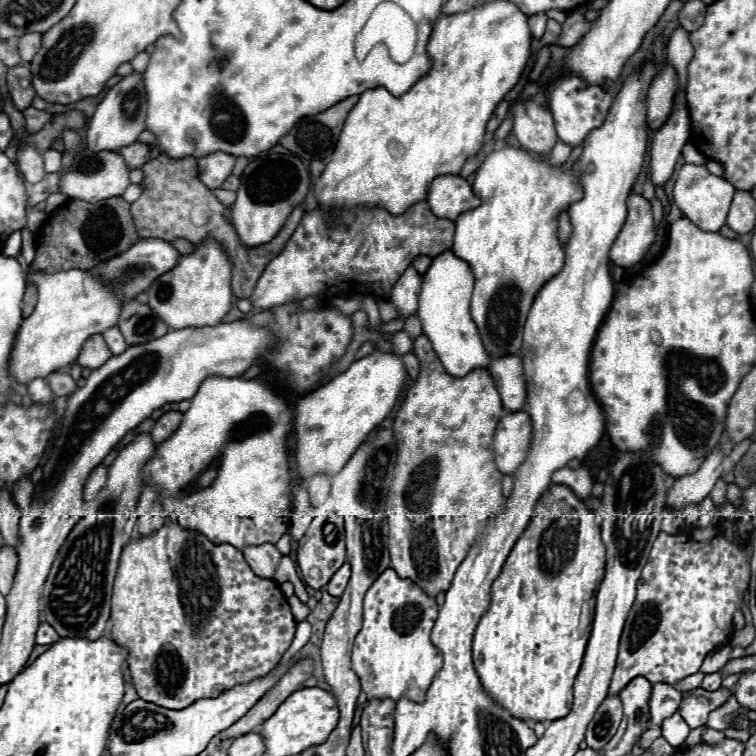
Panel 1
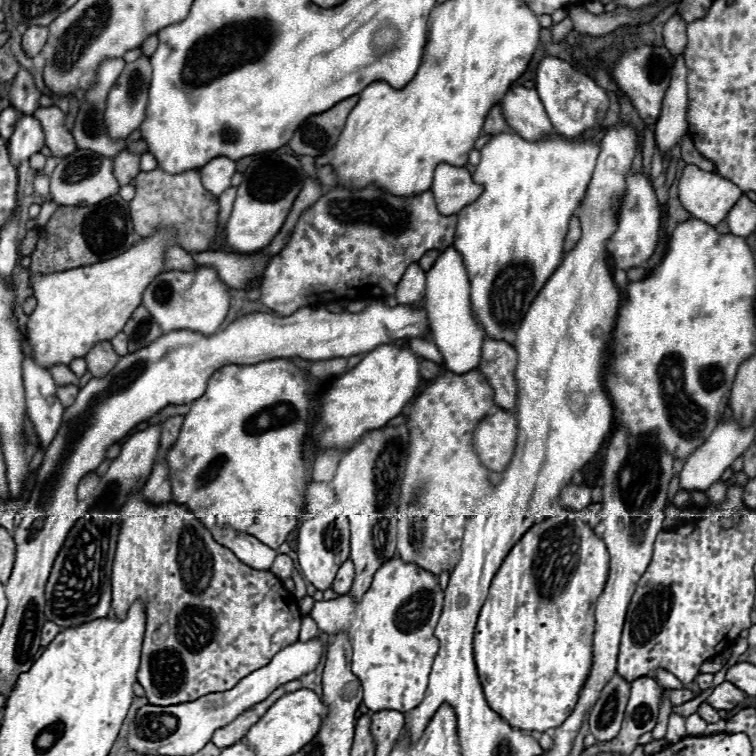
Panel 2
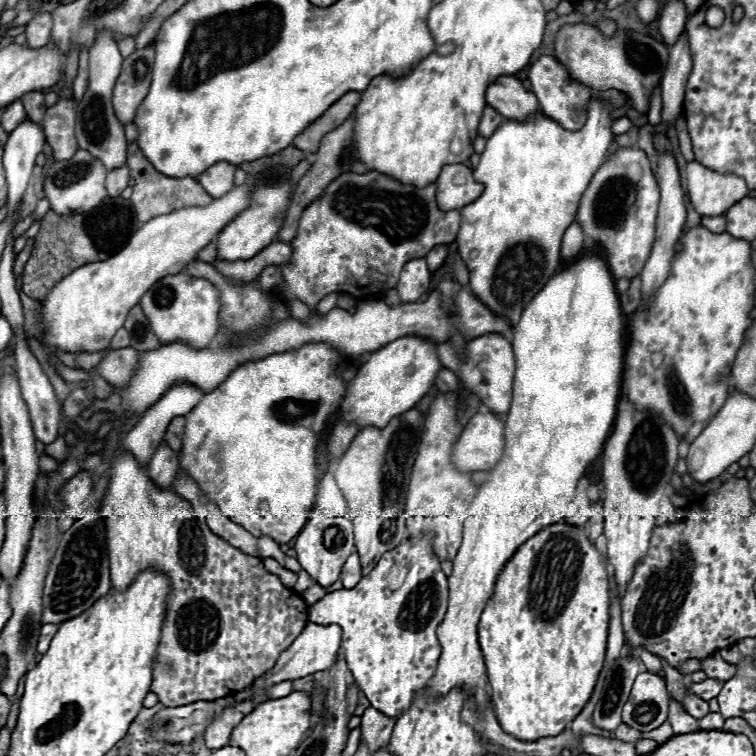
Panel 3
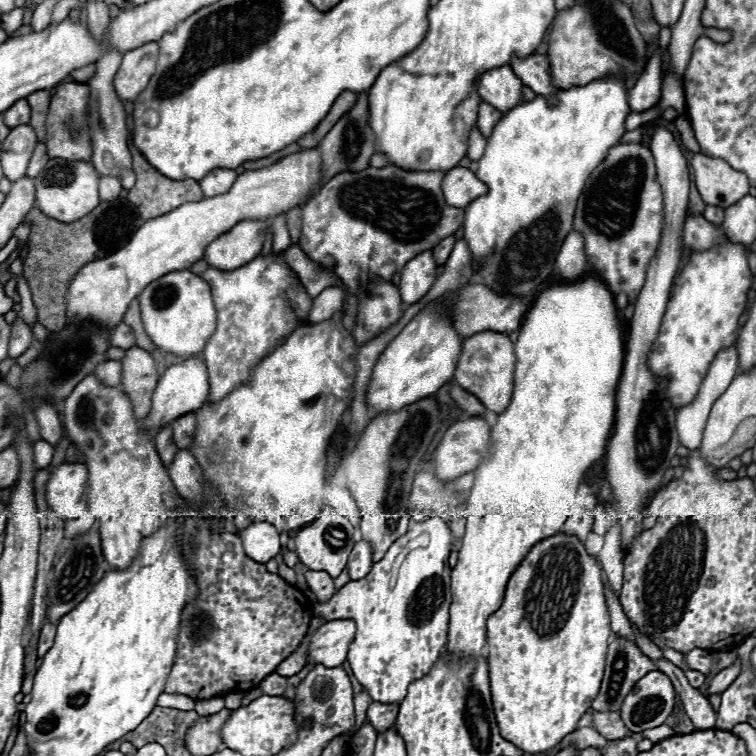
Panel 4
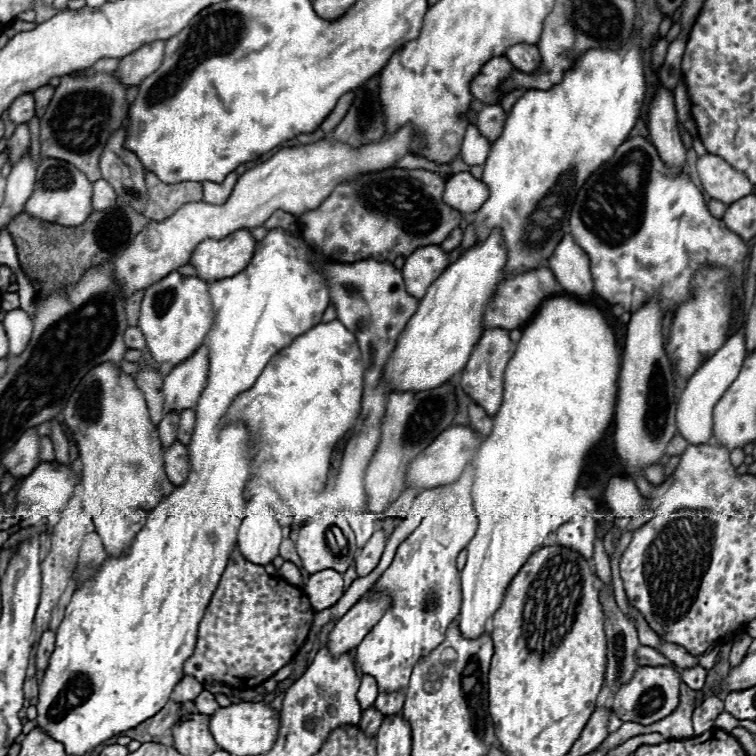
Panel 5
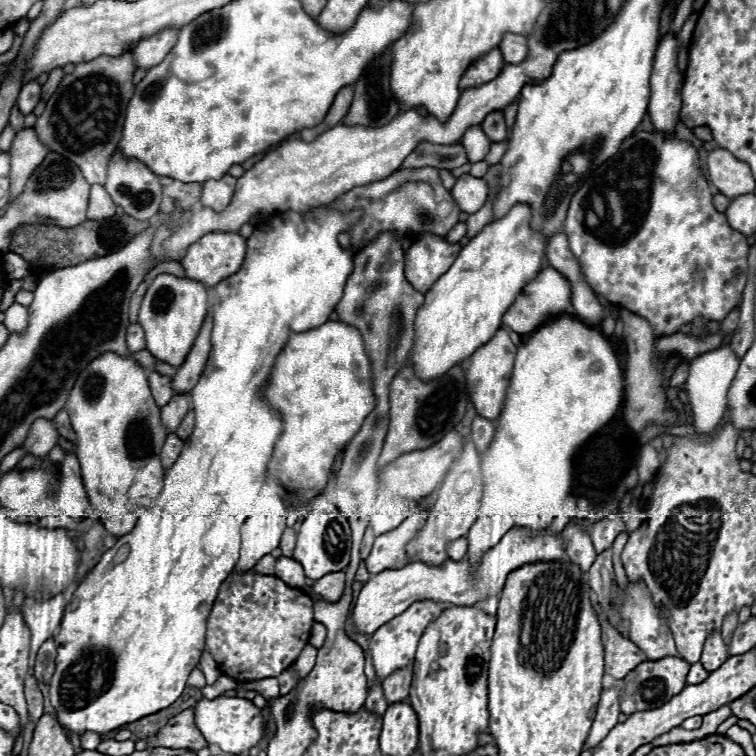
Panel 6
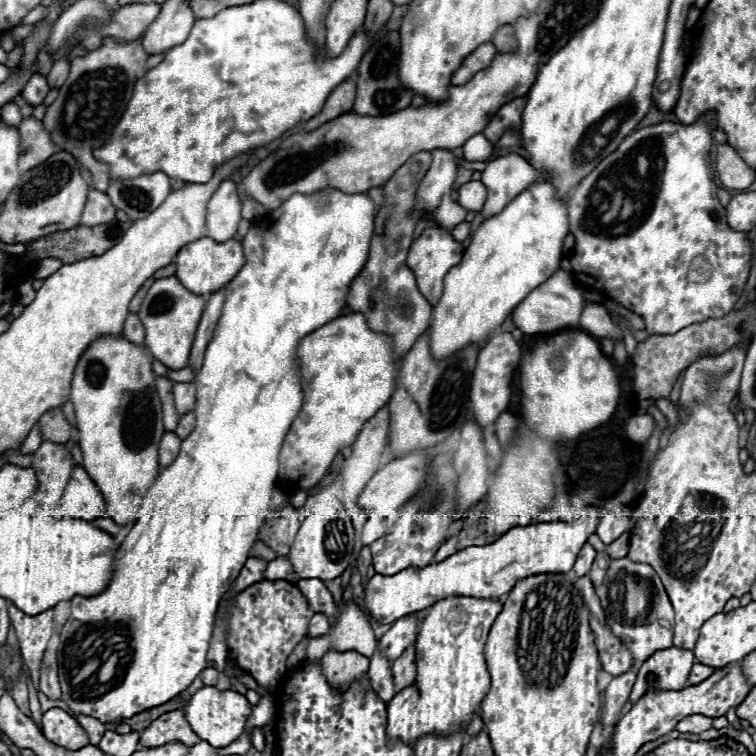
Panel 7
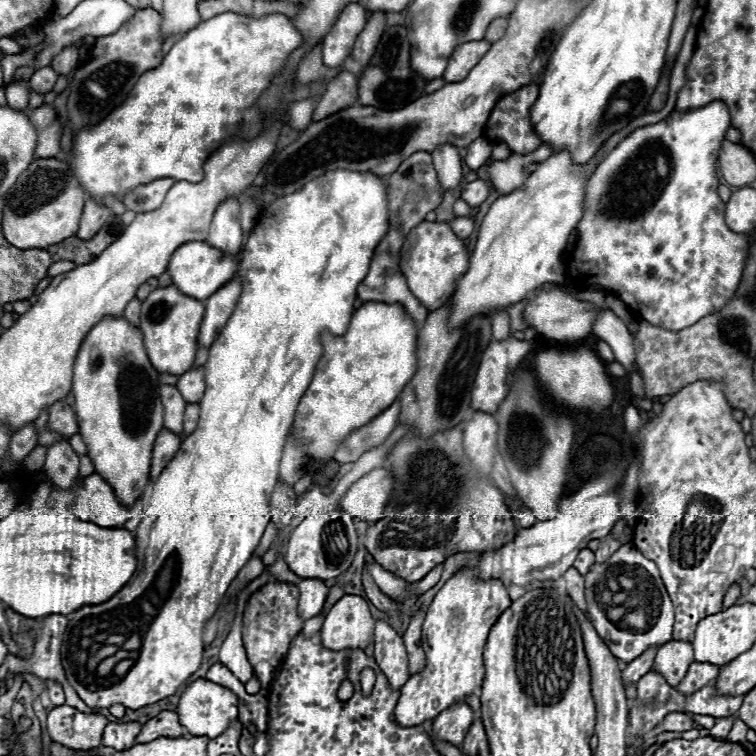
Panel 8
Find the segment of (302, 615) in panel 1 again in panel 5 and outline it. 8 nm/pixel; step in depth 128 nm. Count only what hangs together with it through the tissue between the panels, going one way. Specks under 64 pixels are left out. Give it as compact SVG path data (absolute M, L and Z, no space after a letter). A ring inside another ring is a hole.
M468 466L462 476L444 488L438 500L428 508L420 526L398 546L392 564L382 572L382 576L372 584L372 592L384 594L390 598L388 608L382 618L370 628L364 640L356 646L356 668L360 674L368 674L378 684L378 694L382 692L398 692L408 688L408 680L412 668L420 658L428 656L438 644L444 642L446 628L460 614L462 606L462 590L460 590L460 572L456 568L458 552L468 544L468 540L476 534L476 518L472 512L472 466Z

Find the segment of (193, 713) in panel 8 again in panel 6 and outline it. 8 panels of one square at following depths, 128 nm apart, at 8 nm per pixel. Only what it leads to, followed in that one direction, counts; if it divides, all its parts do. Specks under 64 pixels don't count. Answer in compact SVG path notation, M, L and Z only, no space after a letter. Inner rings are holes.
M218 696L214 700L200 700L194 706L194 714L196 714L196 726L202 732L202 736L208 740L208 744L214 744L228 754L244 754L250 748L254 748L264 736L262 710L256 708L246 698Z

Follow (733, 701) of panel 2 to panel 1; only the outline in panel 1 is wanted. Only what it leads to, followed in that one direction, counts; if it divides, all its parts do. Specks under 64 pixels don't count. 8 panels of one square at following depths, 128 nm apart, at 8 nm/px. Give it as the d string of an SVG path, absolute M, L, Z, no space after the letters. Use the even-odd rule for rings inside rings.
M694 688L682 694L682 702L678 708L678 714L684 718L684 722L690 728L700 728L706 726L708 722L708 714L712 710L716 710L720 704L724 704L724 700L728 700L728 696L732 694L732 690L716 690L716 692L708 692L702 688Z

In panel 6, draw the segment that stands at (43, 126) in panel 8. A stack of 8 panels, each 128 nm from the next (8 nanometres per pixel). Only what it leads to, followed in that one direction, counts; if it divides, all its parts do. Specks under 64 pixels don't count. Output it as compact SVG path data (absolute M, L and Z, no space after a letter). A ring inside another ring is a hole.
M24 128L16 134L10 148L10 202L24 192L30 174L40 166L46 154L48 148L36 140L36 132L32 128Z

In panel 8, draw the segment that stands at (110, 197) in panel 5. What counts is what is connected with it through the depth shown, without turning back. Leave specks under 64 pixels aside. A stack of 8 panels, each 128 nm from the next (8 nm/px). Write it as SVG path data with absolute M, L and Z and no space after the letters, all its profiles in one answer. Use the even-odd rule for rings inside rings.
M88 198L88 200L86 200L86 206L84 206L84 212L82 212L78 236L80 236L82 240L92 238L92 236L106 224L106 220L108 220L110 216L112 216L112 212L110 212L106 206L102 206L102 204L98 204L96 200Z

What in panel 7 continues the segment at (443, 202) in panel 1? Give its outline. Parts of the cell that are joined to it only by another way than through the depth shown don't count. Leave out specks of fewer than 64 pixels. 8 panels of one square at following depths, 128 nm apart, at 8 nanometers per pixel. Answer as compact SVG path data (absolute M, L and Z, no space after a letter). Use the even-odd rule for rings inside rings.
M472 180L466 182L458 188L458 202L472 212L480 212L480 208L484 206L486 200L486 186L480 180Z

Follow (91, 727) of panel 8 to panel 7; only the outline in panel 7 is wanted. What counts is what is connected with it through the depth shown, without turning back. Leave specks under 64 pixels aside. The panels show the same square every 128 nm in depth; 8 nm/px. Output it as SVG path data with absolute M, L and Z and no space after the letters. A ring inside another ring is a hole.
M50 708L42 716L42 734L48 742L66 750L80 750L88 744L88 736L82 726L60 708Z

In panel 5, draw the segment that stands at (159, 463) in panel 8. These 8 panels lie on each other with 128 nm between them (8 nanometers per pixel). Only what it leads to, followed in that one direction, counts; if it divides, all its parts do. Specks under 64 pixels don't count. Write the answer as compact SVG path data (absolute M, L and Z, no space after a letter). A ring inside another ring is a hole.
M174 442L166 452L164 452L164 468L172 484L180 486L188 478L190 470L190 458L188 458L188 448L180 442Z

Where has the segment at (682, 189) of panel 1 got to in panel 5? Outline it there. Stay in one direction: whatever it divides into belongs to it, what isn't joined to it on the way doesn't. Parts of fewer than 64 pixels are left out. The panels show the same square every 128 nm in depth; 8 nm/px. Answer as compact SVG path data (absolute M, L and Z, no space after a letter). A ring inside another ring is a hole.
M700 156L696 162L696 170L706 194L724 204L732 204L748 194L752 194L752 184L746 174L736 172L726 160L720 156Z

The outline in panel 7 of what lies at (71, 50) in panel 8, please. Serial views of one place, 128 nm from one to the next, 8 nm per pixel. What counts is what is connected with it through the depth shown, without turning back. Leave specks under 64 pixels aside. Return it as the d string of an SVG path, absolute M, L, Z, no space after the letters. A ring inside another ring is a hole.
M68 58L56 60L50 74L48 74L48 78L46 78L50 88L60 88L64 84L64 80L68 78L68 72L70 72L70 60Z

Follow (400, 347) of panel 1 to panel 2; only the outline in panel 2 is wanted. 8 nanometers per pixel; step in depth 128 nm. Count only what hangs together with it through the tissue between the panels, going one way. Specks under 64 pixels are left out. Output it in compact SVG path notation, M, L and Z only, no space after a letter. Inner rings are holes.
M410 338L410 348L416 356L420 358L426 358L426 360L432 360L436 364L442 364L442 354L438 352L438 348L434 346L434 342L430 340L424 340L424 338Z

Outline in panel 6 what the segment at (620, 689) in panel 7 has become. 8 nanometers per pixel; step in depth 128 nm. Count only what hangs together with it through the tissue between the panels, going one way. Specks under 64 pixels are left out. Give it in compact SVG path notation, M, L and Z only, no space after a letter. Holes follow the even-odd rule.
M618 688L604 690L604 692L602 692L602 698L600 698L600 702L598 702L596 718L594 718L592 728L590 728L590 732L588 732L584 750L596 748L596 744L600 744L600 740L604 740L604 736L618 724L618 716L620 716Z

